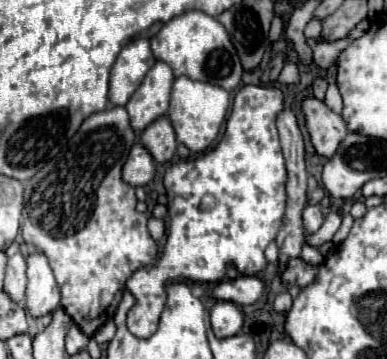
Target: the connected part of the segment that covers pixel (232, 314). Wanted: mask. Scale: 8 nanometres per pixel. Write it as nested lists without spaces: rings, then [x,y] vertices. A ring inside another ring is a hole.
[[[227,301],[215,303],[215,307],[211,309],[211,327],[217,339],[237,335],[241,331],[241,325],[243,325],[243,315],[235,303]]]

